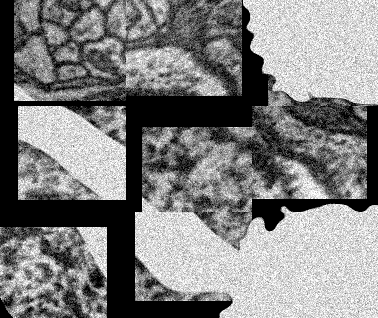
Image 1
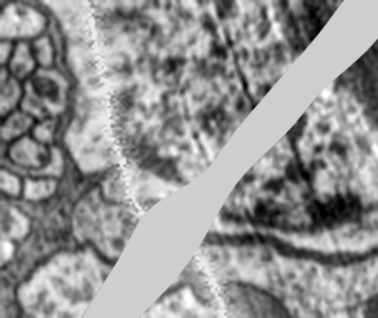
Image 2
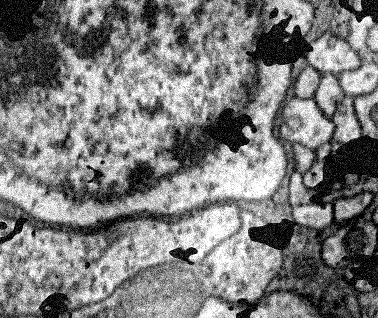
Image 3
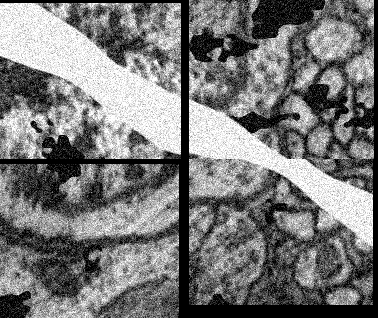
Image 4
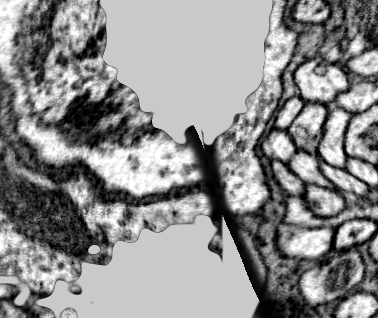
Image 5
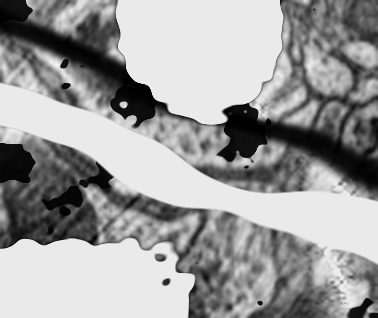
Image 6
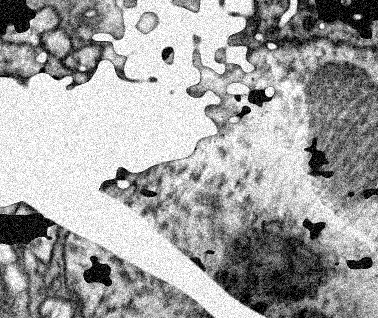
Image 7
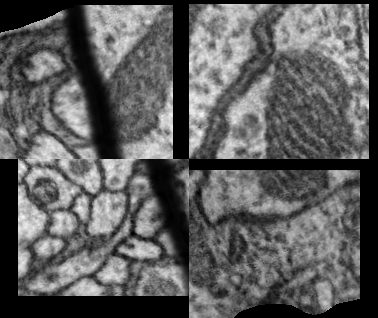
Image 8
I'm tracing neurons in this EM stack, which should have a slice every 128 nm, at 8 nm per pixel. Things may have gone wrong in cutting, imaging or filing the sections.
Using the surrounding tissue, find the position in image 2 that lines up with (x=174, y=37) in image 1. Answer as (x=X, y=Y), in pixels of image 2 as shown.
(x=69, y=177)

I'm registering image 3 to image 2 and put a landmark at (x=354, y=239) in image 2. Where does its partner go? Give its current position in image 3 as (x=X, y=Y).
(x=43, y=218)

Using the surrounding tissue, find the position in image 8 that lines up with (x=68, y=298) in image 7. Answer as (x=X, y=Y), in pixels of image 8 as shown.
(x=49, y=70)

